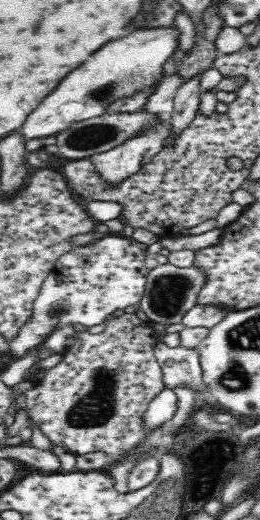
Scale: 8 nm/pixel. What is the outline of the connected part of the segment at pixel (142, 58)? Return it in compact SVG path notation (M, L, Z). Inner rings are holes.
M176 25L150 26L150 29L132 29L126 37L106 43L98 49L98 53L74 69L62 85L58 85L58 89L26 119L20 129L24 138L55 136L75 121L106 113L110 103L156 90L165 78L164 68L175 57L182 37L182 31Z

